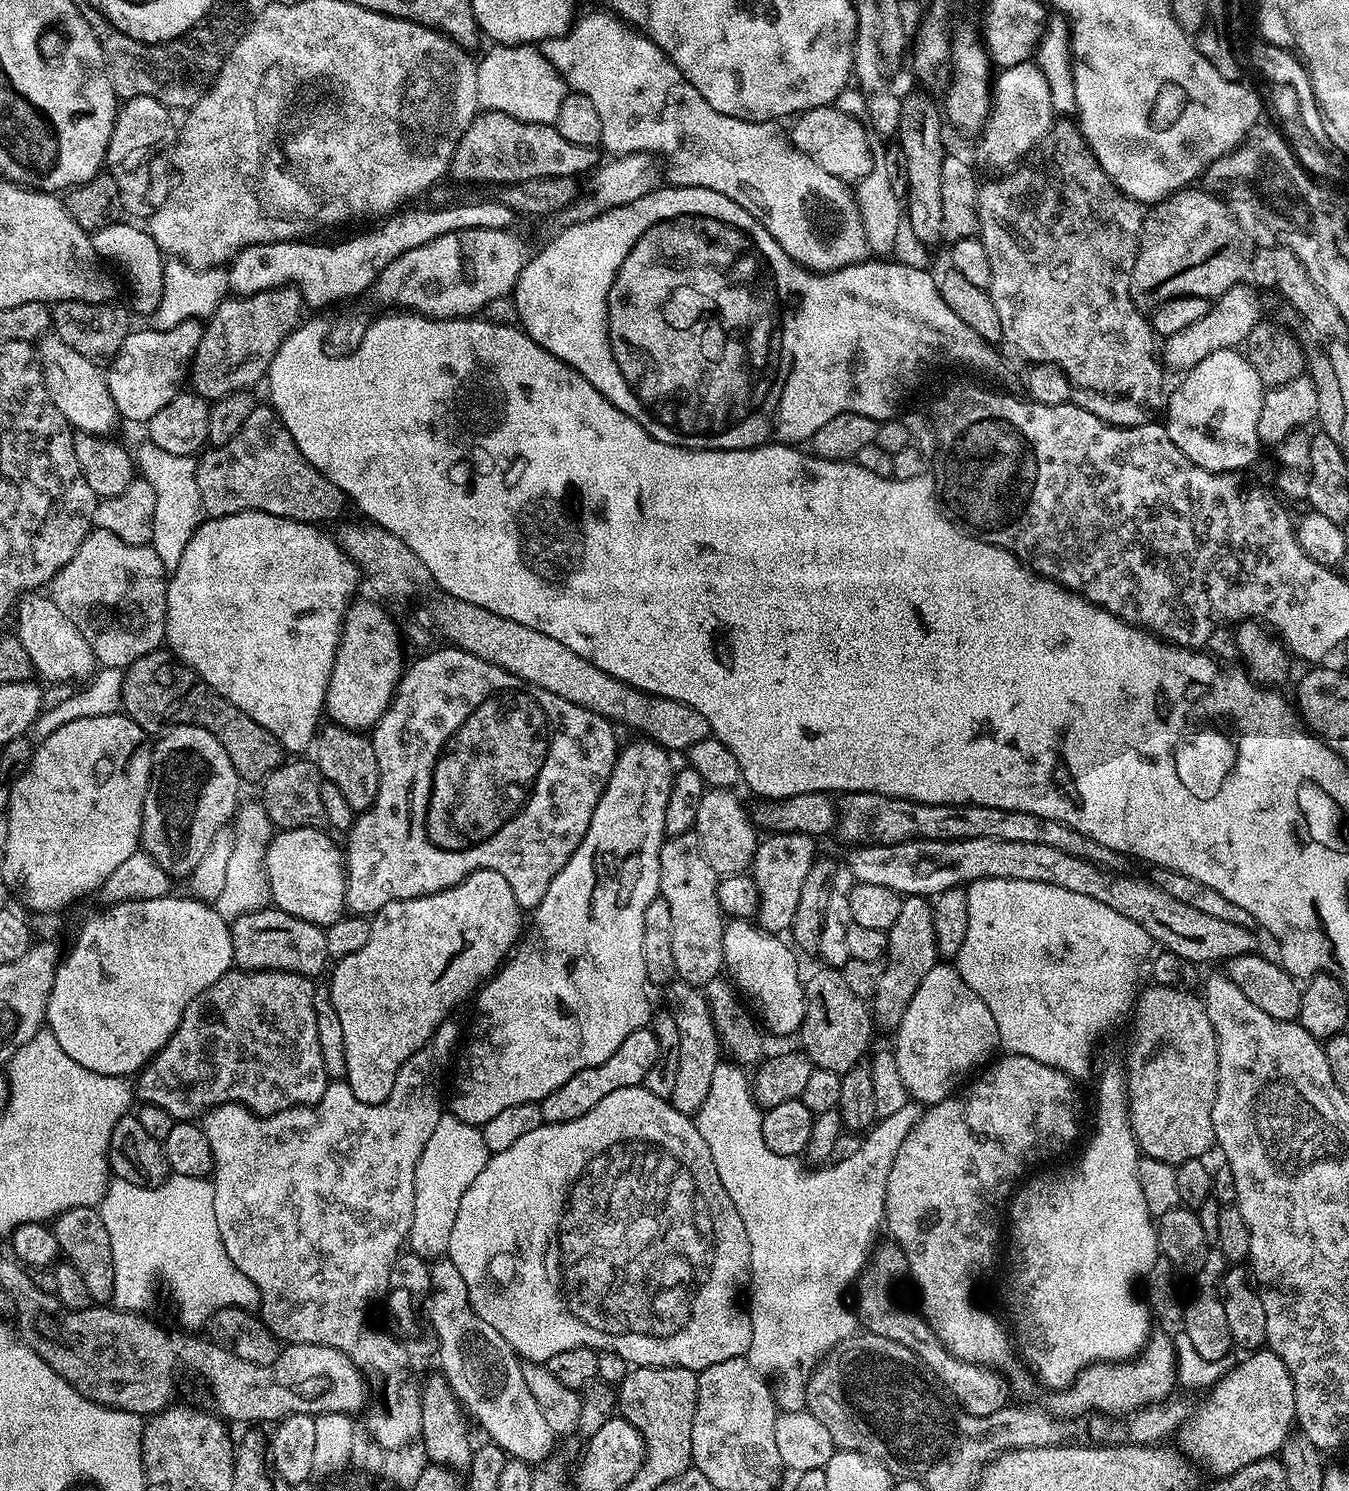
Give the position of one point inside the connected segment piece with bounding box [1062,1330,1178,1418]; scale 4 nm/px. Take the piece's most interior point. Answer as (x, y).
(1110, 1389)

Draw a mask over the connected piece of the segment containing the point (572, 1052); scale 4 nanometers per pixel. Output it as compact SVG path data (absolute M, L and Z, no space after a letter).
M639 738L633 744L628 744L619 749L614 770L608 779L606 790L602 798L598 798L598 806L594 806L594 818L590 818L590 826L570 862L558 870L554 882L550 882L550 890L546 890L546 898L531 913L532 925L527 925L522 939L517 943L514 954L505 959L502 967L475 993L476 1000L476 1021L472 1024L472 1037L468 1040L468 1045L464 1048L464 1053L459 1053L454 1064L456 1077L451 1077L452 1097L447 1097L446 1108L451 1115L456 1116L462 1122L482 1126L490 1122L490 1118L495 1118L506 1106L522 1106L523 1104L534 1104L546 1098L566 1078L574 1078L578 1070L586 1070L606 1062L634 1030L645 1027L653 1015L654 1007L648 1001L648 991L650 985L646 978L646 965L642 959L642 926L646 919L646 906L654 902L660 895L660 851L666 839L664 827L666 826L666 810L668 809L668 799L670 798L670 786L674 775L673 757L668 749L664 748L656 741L647 738Z

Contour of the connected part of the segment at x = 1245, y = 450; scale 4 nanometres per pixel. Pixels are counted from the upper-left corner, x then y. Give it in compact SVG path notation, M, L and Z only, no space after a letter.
M1227 348L1226 350L1214 350L1214 354L1210 354L1210 358L1202 358L1202 362L1198 362L1195 366L1187 369L1183 373L1184 381L1177 386L1176 389L1171 389L1170 395L1166 400L1166 412L1168 408L1168 420L1166 419L1166 427L1170 438L1174 442L1174 446L1178 446L1178 450L1182 450L1182 454L1186 454L1186 458L1190 458L1190 462L1194 462L1198 466L1202 466L1211 472L1231 472L1239 473L1239 468L1248 468L1260 456L1262 445L1258 438L1258 410L1262 410L1262 398L1264 397L1266 386L1258 378L1258 374L1254 370L1254 366L1250 366L1247 356L1243 351L1235 348Z

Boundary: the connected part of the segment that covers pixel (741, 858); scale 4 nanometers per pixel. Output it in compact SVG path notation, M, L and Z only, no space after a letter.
M708 788L698 805L695 834L700 843L706 862L715 870L717 877L738 876L747 873L752 867L752 859L758 843L757 825L753 817L744 809L735 791L727 788Z

